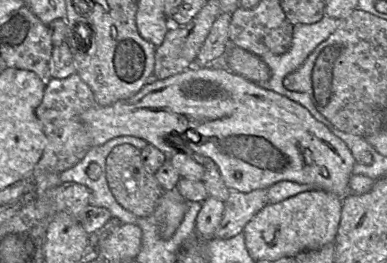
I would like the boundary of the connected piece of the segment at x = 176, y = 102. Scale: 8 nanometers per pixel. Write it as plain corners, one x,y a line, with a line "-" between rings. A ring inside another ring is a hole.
190,67
166,79
152,79
138,93
127,99
116,101
109,106
96,104
90,107
80,115
80,120
89,132
92,147
102,145
115,137
134,136
158,148
168,157
168,160
173,155
179,153
179,149
184,150
184,148
188,148
193,153
208,157
217,165
225,184
231,191
236,190
247,193
256,189
268,189
270,186
280,181
293,181
300,184
312,184
319,189
323,189
340,197
351,193
349,190
349,181
353,175
355,158
344,141
330,132
325,125
316,120
301,104
272,90
265,89
259,84
231,72
228,68

